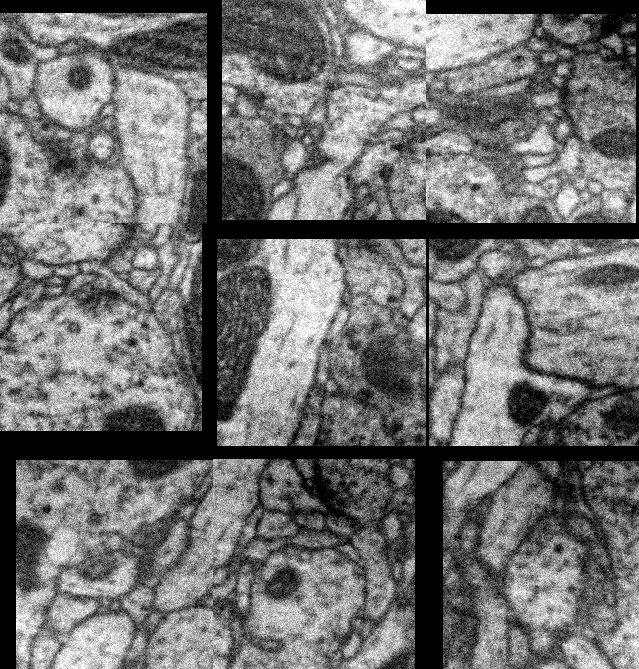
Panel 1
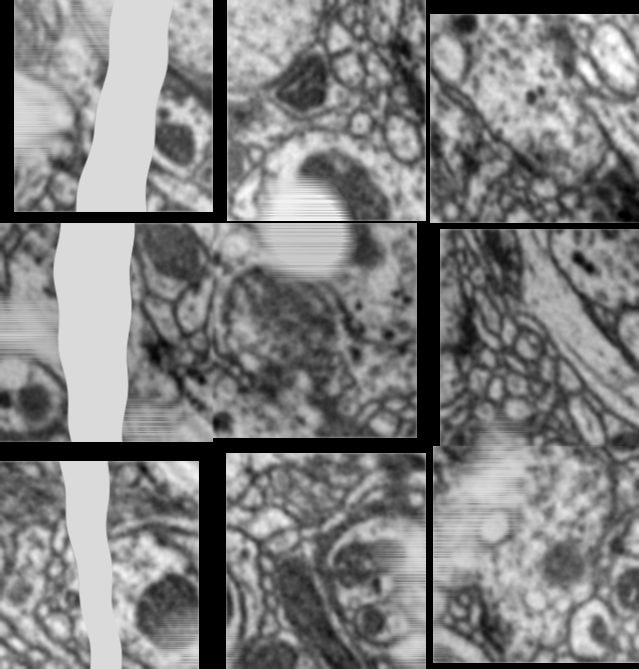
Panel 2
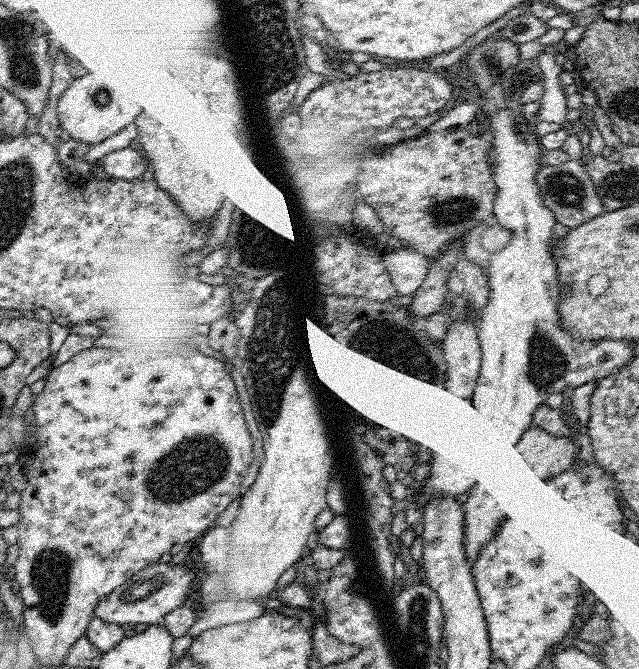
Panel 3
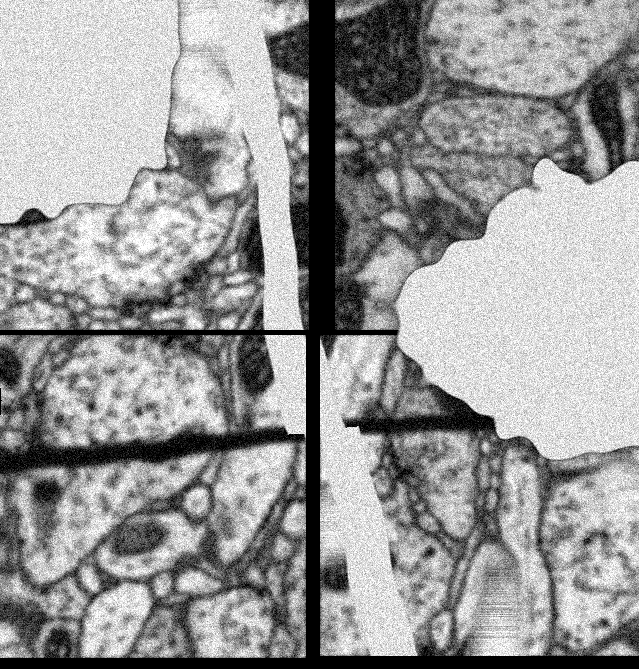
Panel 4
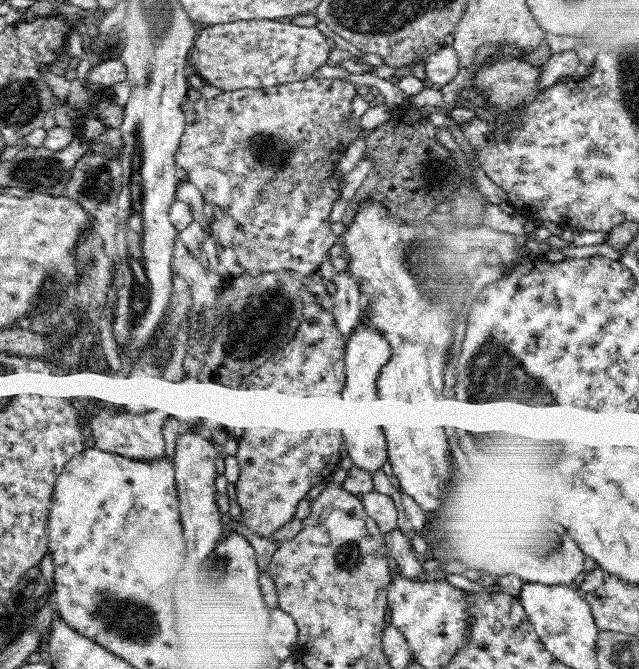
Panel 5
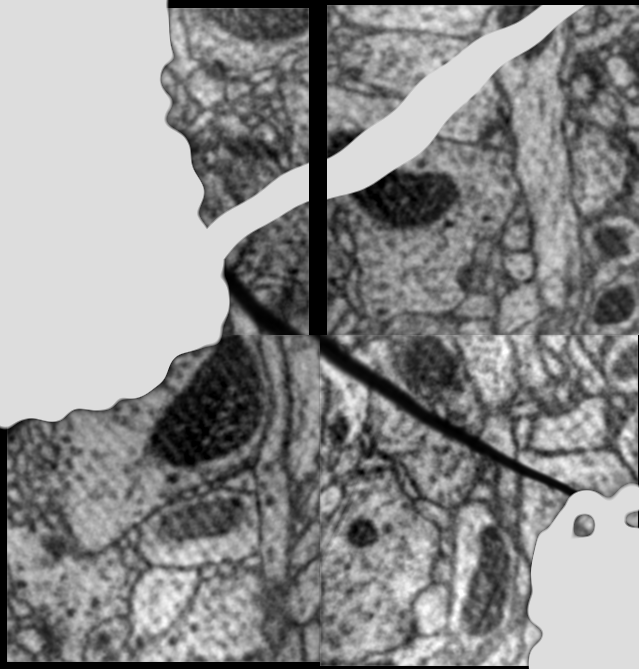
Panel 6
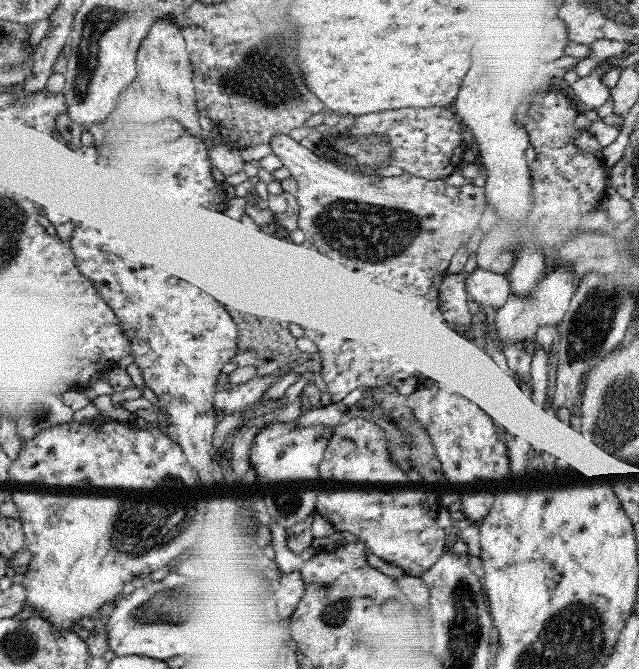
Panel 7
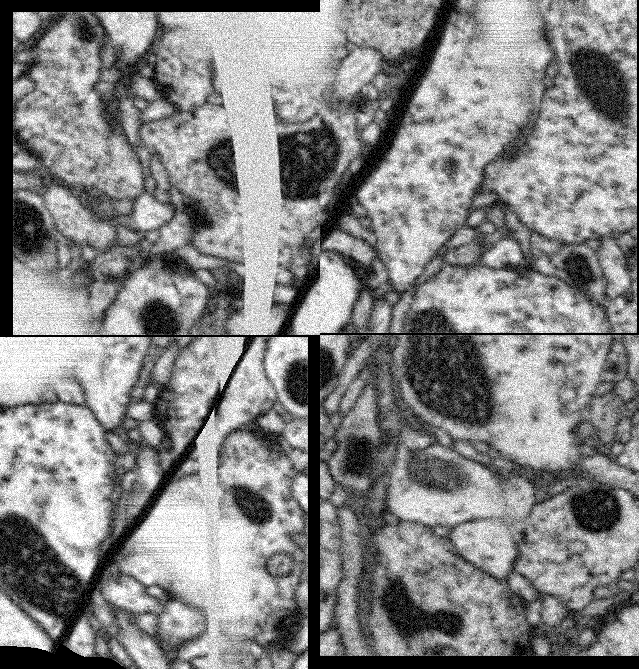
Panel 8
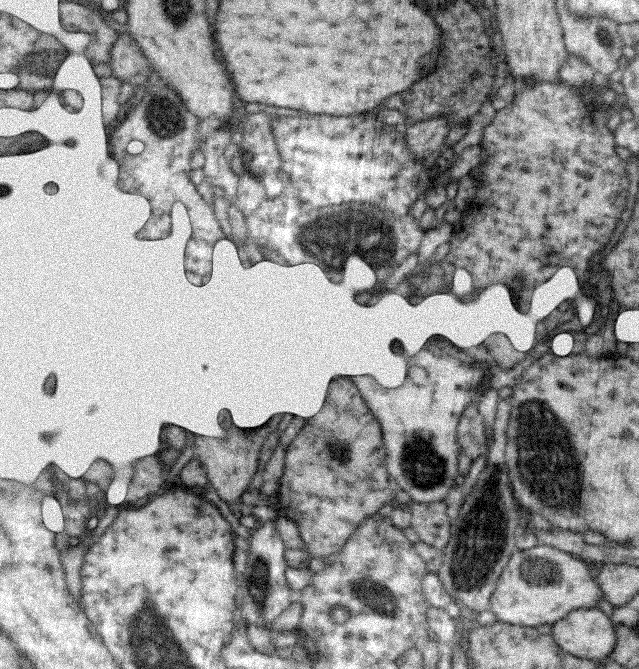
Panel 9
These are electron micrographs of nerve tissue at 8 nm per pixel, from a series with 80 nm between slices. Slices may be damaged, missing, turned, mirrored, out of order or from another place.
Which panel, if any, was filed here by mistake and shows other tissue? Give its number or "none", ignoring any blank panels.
2

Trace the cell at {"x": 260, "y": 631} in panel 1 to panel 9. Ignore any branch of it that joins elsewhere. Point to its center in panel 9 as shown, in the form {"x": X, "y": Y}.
{"x": 376, "y": 575}

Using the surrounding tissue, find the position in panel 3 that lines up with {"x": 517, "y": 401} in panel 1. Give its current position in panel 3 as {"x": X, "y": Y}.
{"x": 534, "y": 371}

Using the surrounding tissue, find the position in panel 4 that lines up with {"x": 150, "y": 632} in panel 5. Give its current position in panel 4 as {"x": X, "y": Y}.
{"x": 570, "y": 621}

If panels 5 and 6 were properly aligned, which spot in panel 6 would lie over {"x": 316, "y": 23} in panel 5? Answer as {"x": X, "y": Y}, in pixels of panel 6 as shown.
{"x": 347, "y": 31}

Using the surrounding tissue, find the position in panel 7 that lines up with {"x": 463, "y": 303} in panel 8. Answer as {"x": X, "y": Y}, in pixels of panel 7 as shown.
{"x": 142, "y": 463}

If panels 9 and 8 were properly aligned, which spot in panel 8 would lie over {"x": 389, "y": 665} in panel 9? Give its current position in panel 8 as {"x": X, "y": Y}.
{"x": 254, "y": 570}

